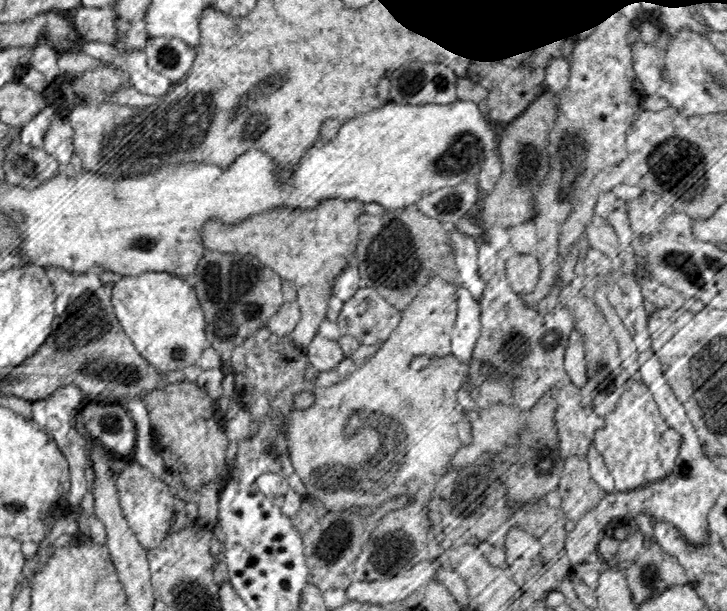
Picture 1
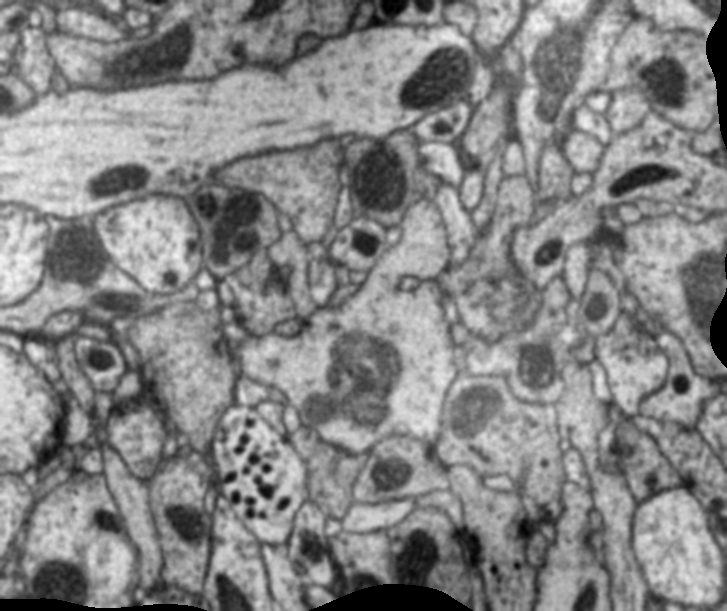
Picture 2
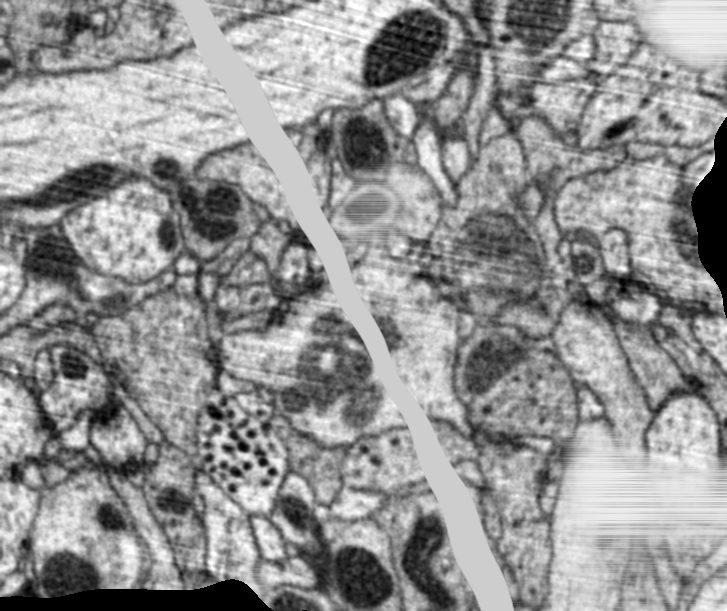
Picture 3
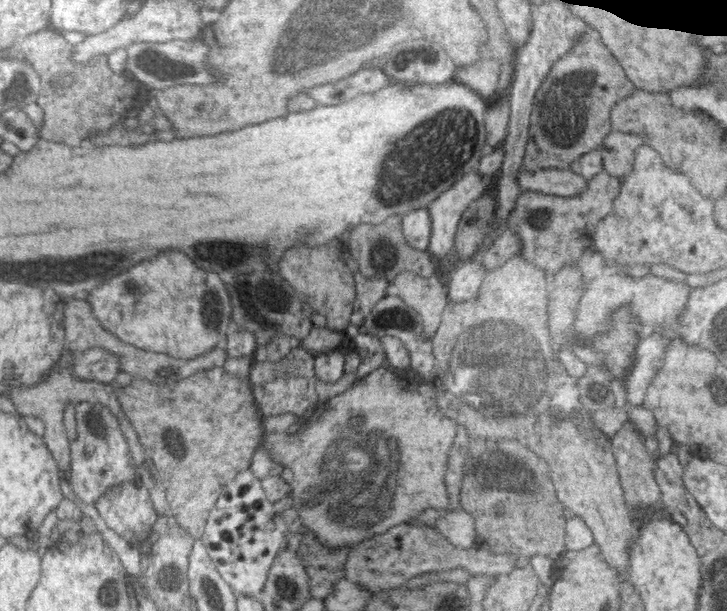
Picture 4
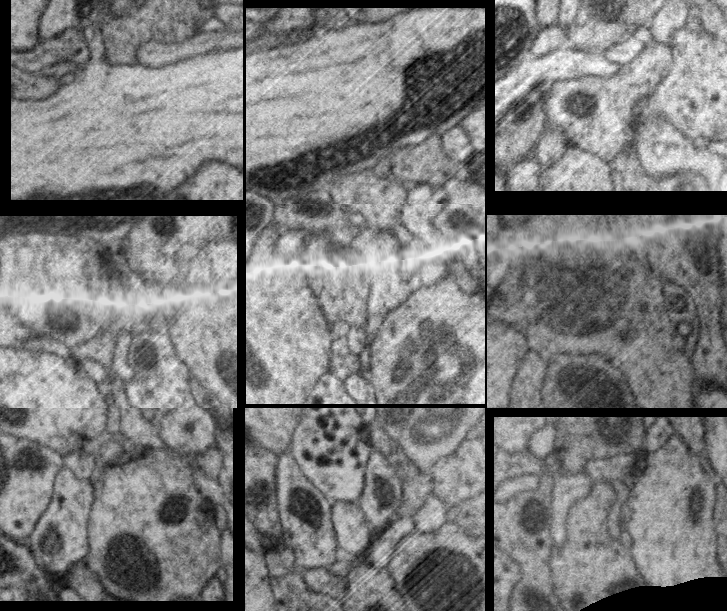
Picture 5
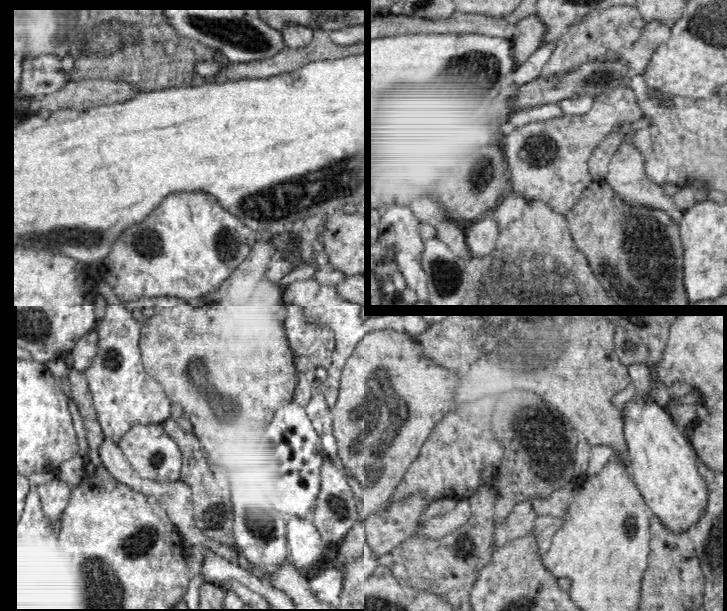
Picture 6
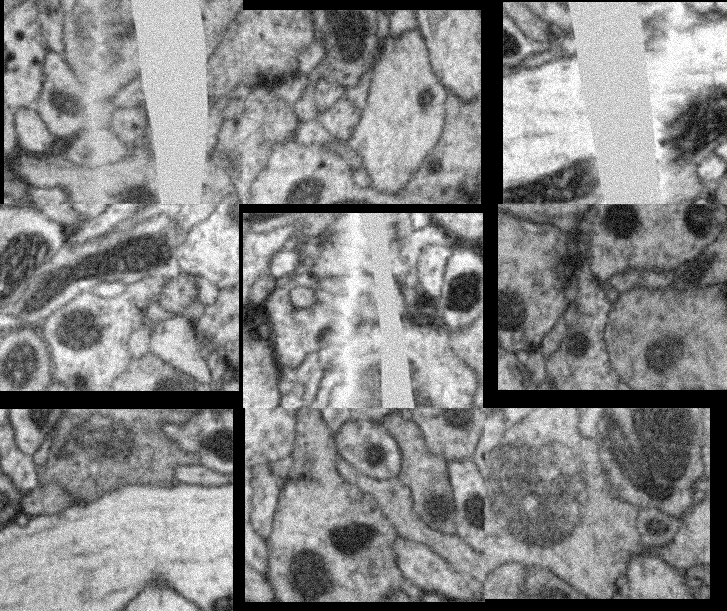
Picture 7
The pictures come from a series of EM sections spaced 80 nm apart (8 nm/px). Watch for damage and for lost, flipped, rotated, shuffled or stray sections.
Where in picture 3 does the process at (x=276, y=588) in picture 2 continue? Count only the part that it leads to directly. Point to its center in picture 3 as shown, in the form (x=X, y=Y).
(x=272, y=546)

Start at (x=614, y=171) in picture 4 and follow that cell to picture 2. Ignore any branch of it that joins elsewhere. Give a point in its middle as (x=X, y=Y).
(x=627, y=109)

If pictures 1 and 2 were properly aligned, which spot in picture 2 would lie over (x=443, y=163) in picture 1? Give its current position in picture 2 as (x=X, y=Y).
(x=429, y=88)

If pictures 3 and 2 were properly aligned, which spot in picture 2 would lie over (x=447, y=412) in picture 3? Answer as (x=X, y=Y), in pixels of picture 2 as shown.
(x=432, y=441)

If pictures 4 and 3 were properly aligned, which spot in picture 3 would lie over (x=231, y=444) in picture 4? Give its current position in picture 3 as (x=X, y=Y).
(x=195, y=357)

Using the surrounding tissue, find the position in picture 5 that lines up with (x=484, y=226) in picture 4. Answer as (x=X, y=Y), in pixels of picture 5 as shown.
(x=539, y=115)

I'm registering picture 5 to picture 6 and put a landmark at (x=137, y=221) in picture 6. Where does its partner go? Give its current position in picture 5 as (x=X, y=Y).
(x=167, y=179)

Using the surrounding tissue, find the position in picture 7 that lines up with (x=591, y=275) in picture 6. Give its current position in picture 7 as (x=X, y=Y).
(x=605, y=463)

